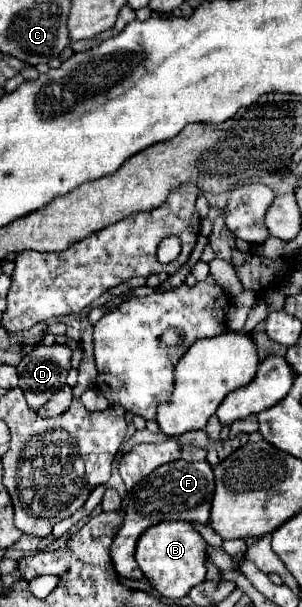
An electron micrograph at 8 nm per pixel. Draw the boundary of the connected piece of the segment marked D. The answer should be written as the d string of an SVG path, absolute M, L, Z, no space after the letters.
M35 346L17 366L19 388L31 408L43 406L61 386L65 386L71 368L71 346Z

